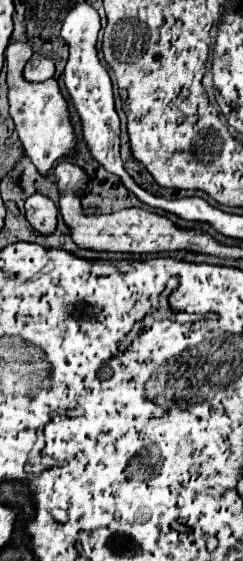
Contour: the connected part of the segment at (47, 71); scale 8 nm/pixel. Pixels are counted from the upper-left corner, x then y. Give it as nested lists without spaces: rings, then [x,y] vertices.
[[[34,53],[32,59],[26,63],[22,75],[28,81],[46,81],[48,77],[54,77],[54,61],[44,55]]]

